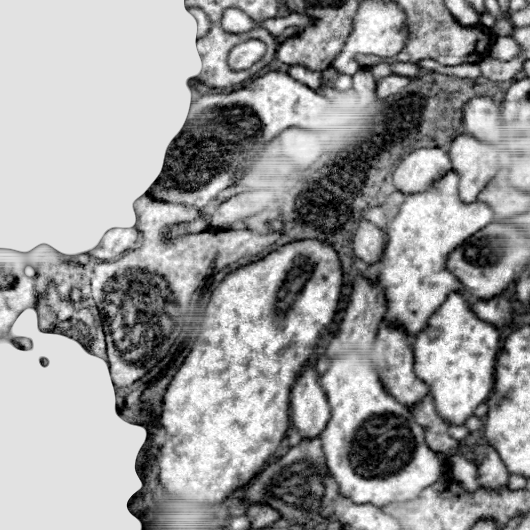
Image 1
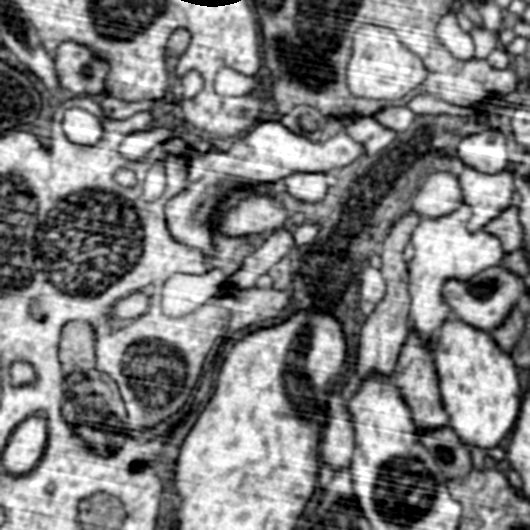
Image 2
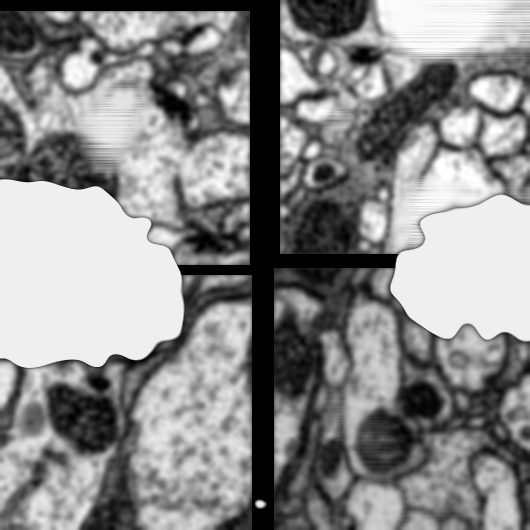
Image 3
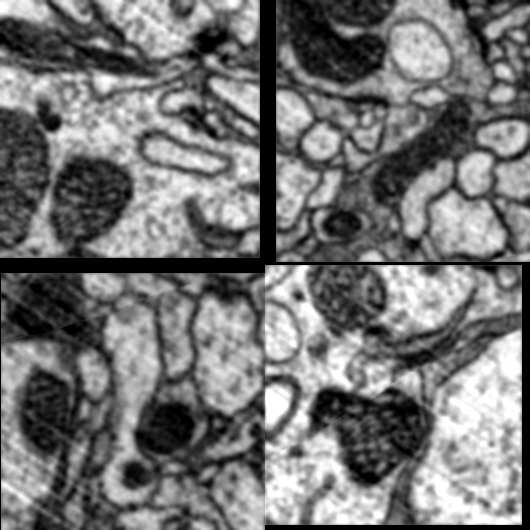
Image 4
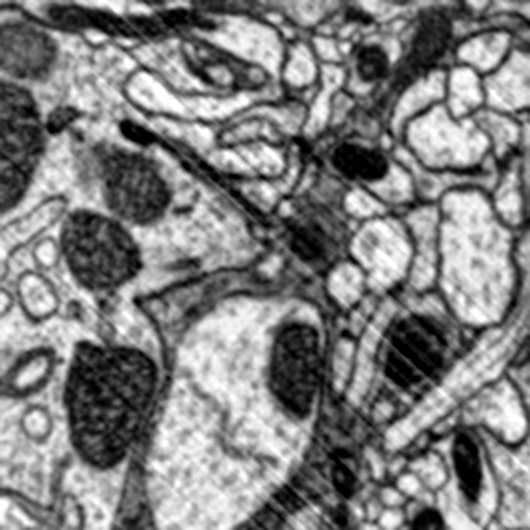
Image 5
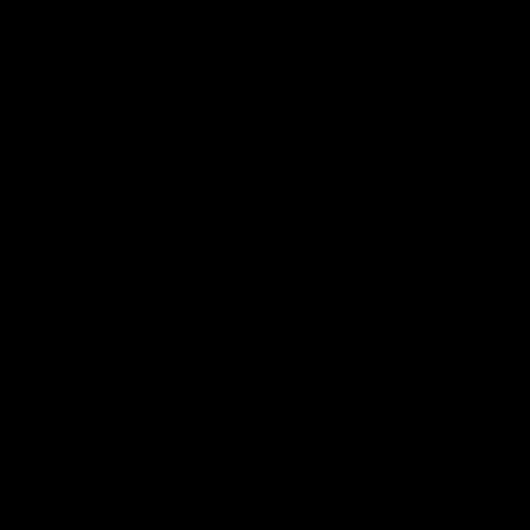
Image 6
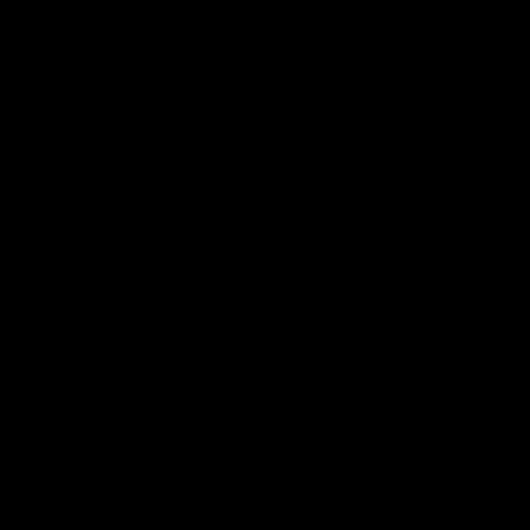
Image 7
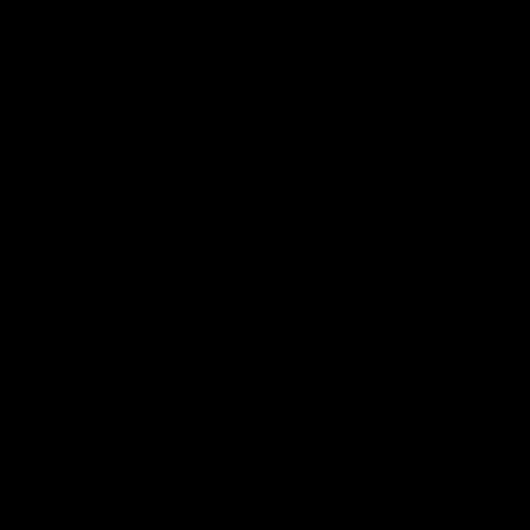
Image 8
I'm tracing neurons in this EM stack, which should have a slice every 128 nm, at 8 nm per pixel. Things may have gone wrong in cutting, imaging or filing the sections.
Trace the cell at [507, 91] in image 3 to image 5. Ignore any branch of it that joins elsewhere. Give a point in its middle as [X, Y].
[485, 52]

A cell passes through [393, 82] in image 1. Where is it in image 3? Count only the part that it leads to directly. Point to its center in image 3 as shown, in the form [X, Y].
[375, 86]

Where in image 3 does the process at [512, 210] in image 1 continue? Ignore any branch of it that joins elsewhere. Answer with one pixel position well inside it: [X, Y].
[516, 172]

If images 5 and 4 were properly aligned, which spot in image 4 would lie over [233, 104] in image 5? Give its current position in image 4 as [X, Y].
[234, 156]

